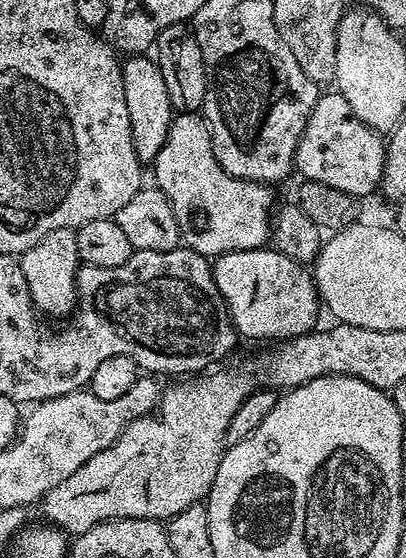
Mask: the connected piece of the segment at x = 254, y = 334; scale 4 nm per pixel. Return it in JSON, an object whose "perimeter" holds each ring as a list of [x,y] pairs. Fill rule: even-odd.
{"perimeter":[[[274,247],[238,249],[221,253],[213,261],[217,291],[231,312],[231,321],[240,338],[263,343],[282,343],[316,328],[321,302],[314,276],[294,257],[286,257]]]}

